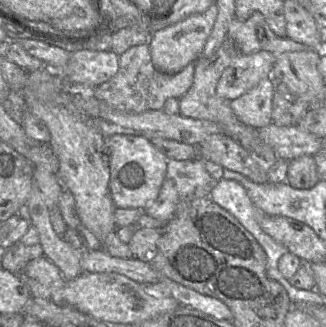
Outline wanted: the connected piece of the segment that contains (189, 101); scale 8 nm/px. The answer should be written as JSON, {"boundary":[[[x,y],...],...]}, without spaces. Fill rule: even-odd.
{"boundary":[[[227,34],[221,46],[212,56],[199,56],[196,60],[193,83],[190,89],[179,98],[179,114],[193,119],[216,122],[244,148],[262,156],[268,161],[274,161],[277,159],[275,151],[262,139],[257,128],[242,123],[230,107],[232,100],[223,99],[216,94],[216,86],[222,73],[238,55],[239,50],[235,42]]]}

